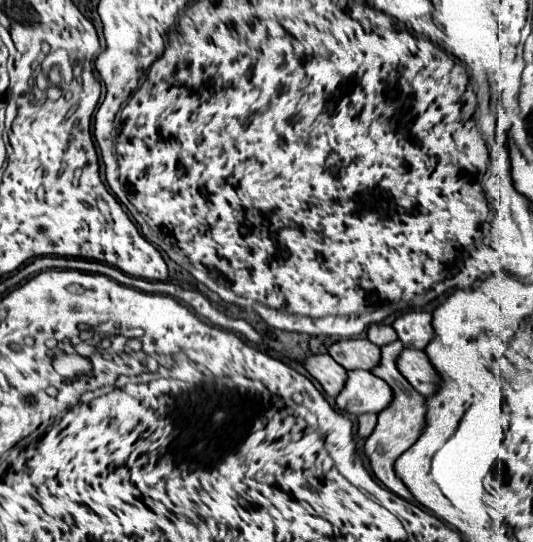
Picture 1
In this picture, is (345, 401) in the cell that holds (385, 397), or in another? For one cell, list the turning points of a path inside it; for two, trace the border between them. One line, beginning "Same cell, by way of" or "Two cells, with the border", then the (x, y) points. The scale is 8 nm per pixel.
Same cell, by way of (353, 389)

